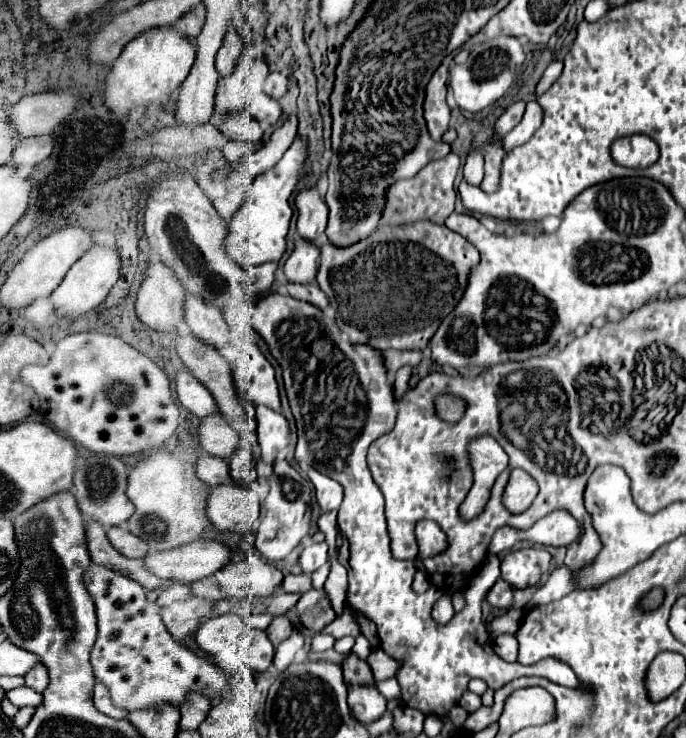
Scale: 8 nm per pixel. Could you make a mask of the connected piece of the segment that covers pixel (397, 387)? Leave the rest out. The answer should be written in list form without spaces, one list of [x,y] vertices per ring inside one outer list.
[[[404,366],[397,372],[393,385],[395,400],[399,400],[399,398],[401,398],[404,393],[405,387],[411,387],[409,384],[409,380],[412,374],[412,370],[412,366]]]

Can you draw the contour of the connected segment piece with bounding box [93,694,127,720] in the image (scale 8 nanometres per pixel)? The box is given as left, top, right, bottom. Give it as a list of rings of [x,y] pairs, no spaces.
[[[95,694],[95,696],[93,696],[93,702],[95,702],[95,708],[97,708],[101,714],[105,714],[105,716],[111,716],[111,718],[115,718],[115,720],[127,718],[127,712],[115,708],[115,706],[109,702],[109,698],[101,698],[99,694]]]

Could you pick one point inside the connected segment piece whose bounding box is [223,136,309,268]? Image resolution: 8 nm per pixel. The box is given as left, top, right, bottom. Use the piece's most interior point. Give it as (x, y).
(256, 234)

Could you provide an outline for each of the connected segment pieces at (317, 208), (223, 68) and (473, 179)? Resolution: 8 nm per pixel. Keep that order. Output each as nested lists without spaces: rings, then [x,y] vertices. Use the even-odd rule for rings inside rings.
[[[303,190],[295,198],[299,218],[297,218],[297,236],[303,236],[305,240],[319,240],[325,234],[327,228],[327,214],[329,208],[321,202],[319,190]]]
[[[235,26],[227,28],[227,34],[223,38],[223,46],[219,48],[217,60],[215,60],[215,68],[217,68],[219,76],[227,76],[233,72],[233,66],[235,66],[235,60],[237,60],[241,48],[243,48],[243,42],[241,42],[237,28]]]
[[[477,152],[470,153],[463,166],[463,180],[469,184],[479,186],[481,178],[483,178],[483,158]]]

